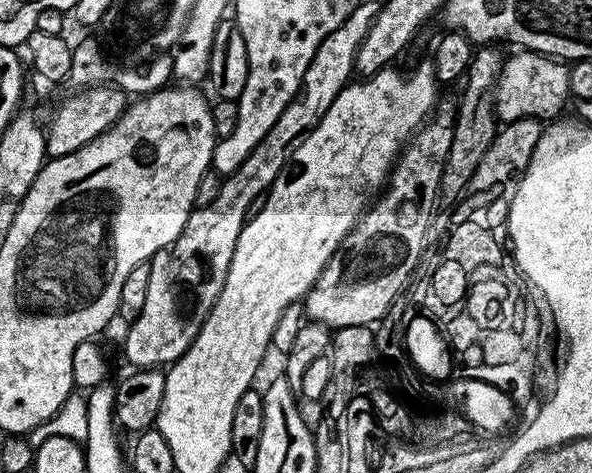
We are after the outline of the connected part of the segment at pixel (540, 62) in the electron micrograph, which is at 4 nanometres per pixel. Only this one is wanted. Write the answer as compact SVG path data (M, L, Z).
M516 50L513 56L509 55L500 68L500 77L496 79L496 91L494 93L494 103L496 115L501 121L526 120L529 118L545 118L552 116L565 103L569 103L568 94L568 74L570 71L567 63L559 59L544 56L540 52L530 52L527 50Z

